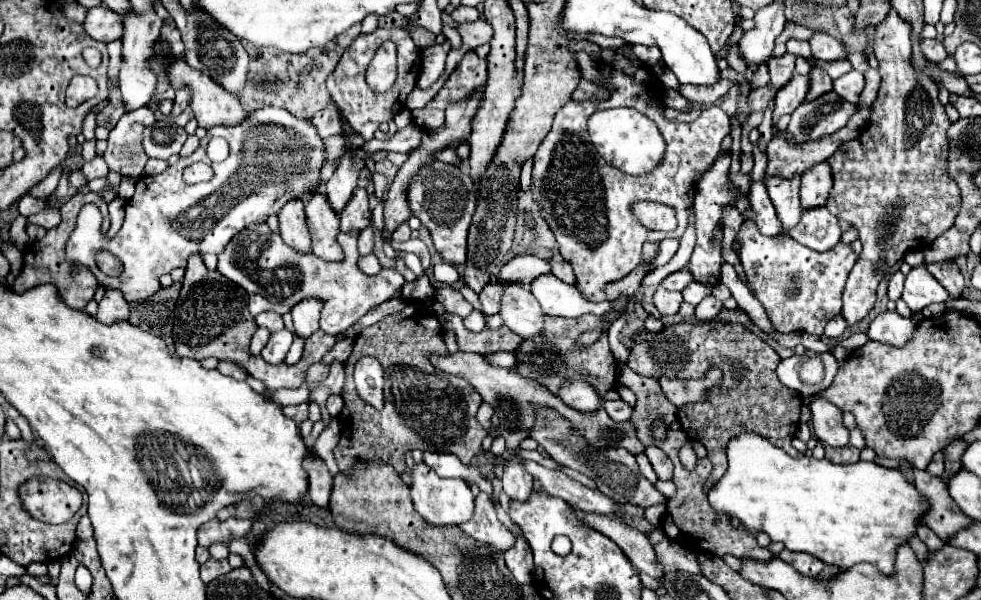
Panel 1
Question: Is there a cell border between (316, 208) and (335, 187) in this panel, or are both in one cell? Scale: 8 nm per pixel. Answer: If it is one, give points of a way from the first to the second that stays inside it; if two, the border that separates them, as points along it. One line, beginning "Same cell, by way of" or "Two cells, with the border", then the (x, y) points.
Two cells, with the border (322, 191), (326, 195), (326, 200), (329, 202), (330, 208), (335, 213), (337, 213), (338, 216), (340, 216)

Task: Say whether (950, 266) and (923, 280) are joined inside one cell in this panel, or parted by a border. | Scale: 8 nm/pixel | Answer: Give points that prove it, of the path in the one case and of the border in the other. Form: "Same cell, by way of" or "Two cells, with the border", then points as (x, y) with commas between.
Two cells, with the border (926, 264), (929, 273), (952, 296), (959, 297)

